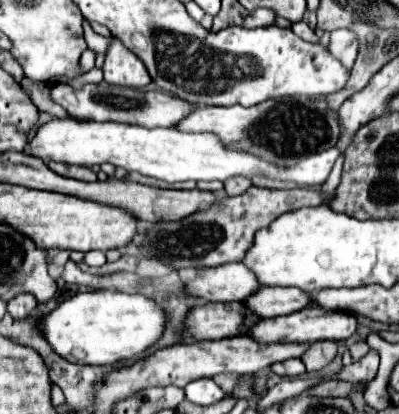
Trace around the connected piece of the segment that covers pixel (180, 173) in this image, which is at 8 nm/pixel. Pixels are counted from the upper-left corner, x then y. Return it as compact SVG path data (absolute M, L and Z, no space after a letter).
M52 119L38 127L36 135L24 149L24 153L38 157L42 161L60 161L64 165L80 165L94 167L102 163L112 163L116 167L126 169L128 173L138 171L142 175L150 175L168 183L176 181L226 181L234 175L264 175L280 181L296 181L308 187L322 185L338 159L340 151L336 147L326 149L322 153L314 153L304 157L296 167L276 167L268 161L262 161L244 151L226 149L220 139L212 133L182 133L174 127L170 129L148 129L140 125L124 125L124 123L96 123L96 121L78 121L78 119Z

